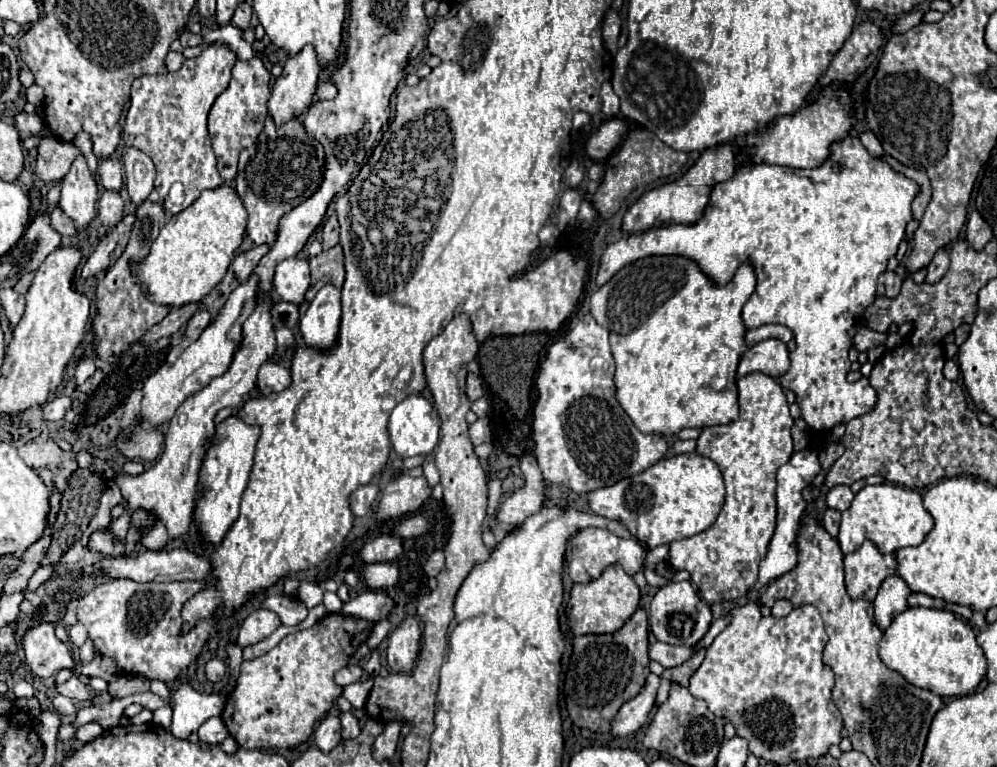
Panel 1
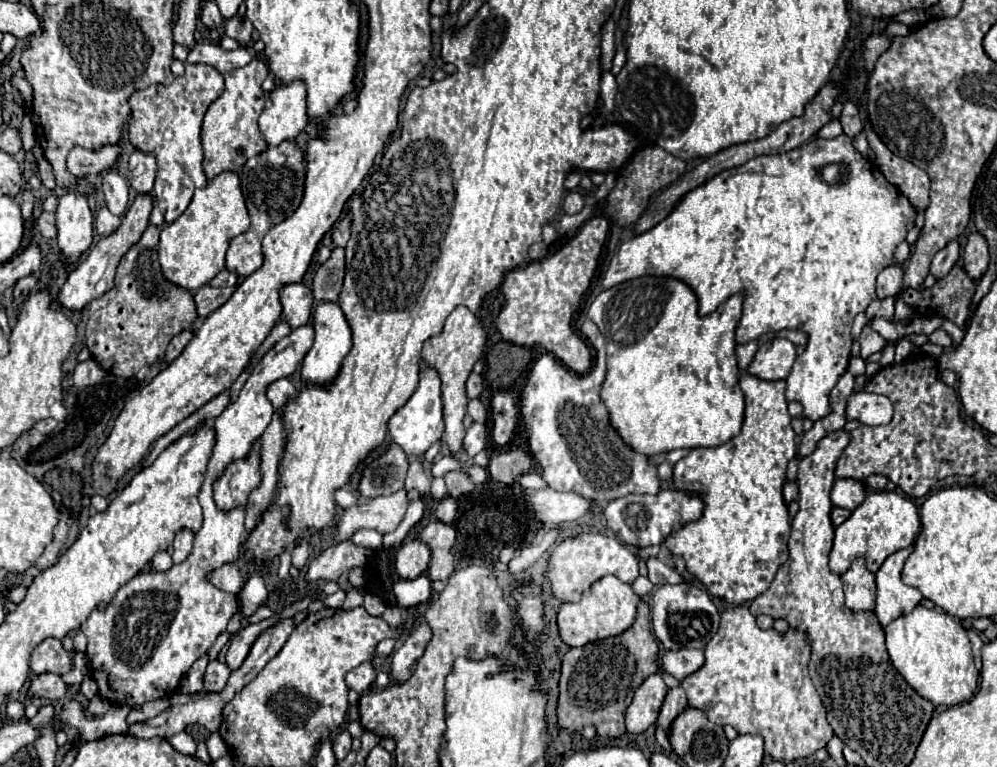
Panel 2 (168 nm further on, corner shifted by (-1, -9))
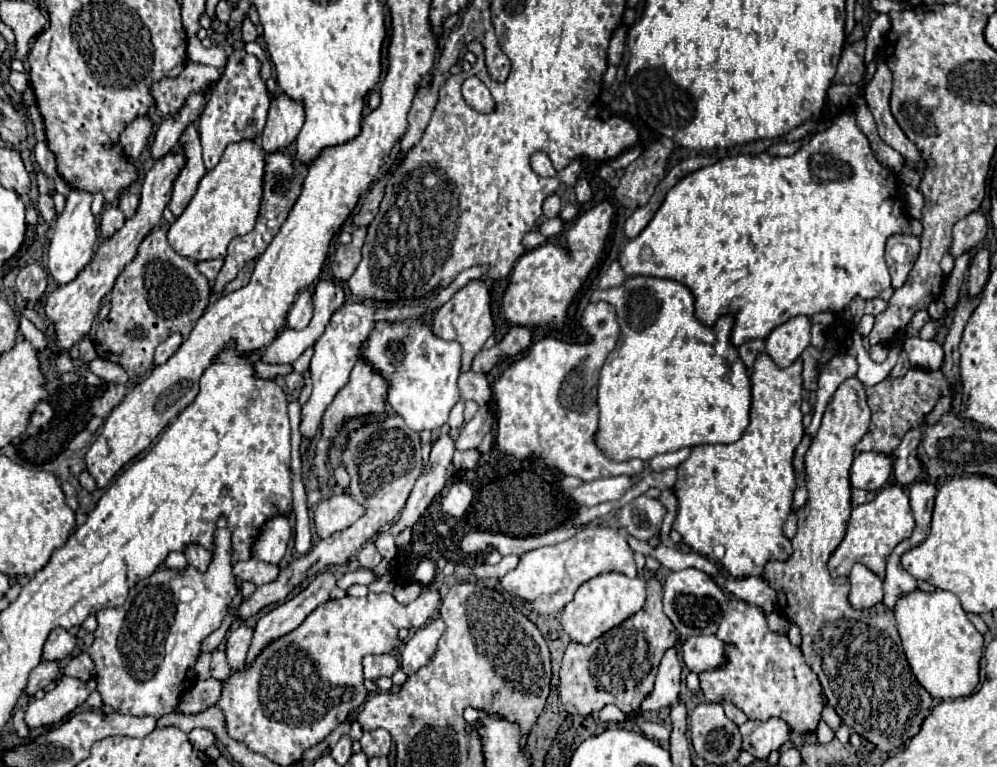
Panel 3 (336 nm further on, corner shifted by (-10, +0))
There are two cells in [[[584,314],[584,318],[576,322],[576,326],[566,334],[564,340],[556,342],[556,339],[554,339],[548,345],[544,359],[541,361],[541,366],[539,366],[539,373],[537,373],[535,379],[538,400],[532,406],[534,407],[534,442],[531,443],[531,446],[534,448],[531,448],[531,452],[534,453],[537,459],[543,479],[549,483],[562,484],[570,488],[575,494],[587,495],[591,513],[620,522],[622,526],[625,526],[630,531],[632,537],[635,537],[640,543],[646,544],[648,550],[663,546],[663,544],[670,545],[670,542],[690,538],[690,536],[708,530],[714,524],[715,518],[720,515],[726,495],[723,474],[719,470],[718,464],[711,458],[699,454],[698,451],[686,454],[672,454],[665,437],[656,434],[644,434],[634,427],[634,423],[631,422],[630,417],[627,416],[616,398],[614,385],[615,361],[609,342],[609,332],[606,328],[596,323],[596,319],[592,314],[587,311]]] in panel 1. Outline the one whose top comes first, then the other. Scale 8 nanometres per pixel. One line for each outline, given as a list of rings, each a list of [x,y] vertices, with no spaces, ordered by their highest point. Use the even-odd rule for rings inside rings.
[[[587,311],[582,320],[566,334],[564,340],[552,340],[546,349],[535,379],[538,400],[534,407],[534,442],[531,452],[537,459],[545,481],[562,484],[575,494],[587,495],[597,488],[612,486],[622,478],[638,474],[670,454],[665,437],[644,434],[634,427],[630,417],[616,398],[614,385],[615,361],[609,342],[609,332],[596,323]]]
[[[694,451],[686,454],[670,453],[638,474],[622,478],[612,486],[597,488],[589,492],[587,502],[591,513],[620,522],[630,531],[632,537],[646,544],[649,550],[663,546],[663,544],[670,545],[670,542],[690,538],[690,536],[708,530],[722,511],[725,495],[723,474],[718,464],[711,458]]]

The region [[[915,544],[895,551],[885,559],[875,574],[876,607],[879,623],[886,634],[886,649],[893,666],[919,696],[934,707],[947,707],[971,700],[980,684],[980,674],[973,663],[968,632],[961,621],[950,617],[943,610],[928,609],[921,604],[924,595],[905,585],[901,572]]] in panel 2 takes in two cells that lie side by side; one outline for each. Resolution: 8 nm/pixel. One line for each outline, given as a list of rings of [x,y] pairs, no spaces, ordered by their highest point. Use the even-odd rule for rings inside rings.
[[[915,544],[895,551],[885,559],[875,574],[876,607],[874,609],[879,623],[885,627],[901,615],[907,615],[921,604],[924,595],[920,591],[905,585],[901,572],[906,559],[911,555]]]
[[[920,604],[884,627],[886,649],[893,666],[910,687],[934,707],[966,703],[980,684],[968,632],[961,624],[943,610],[928,609]]]

